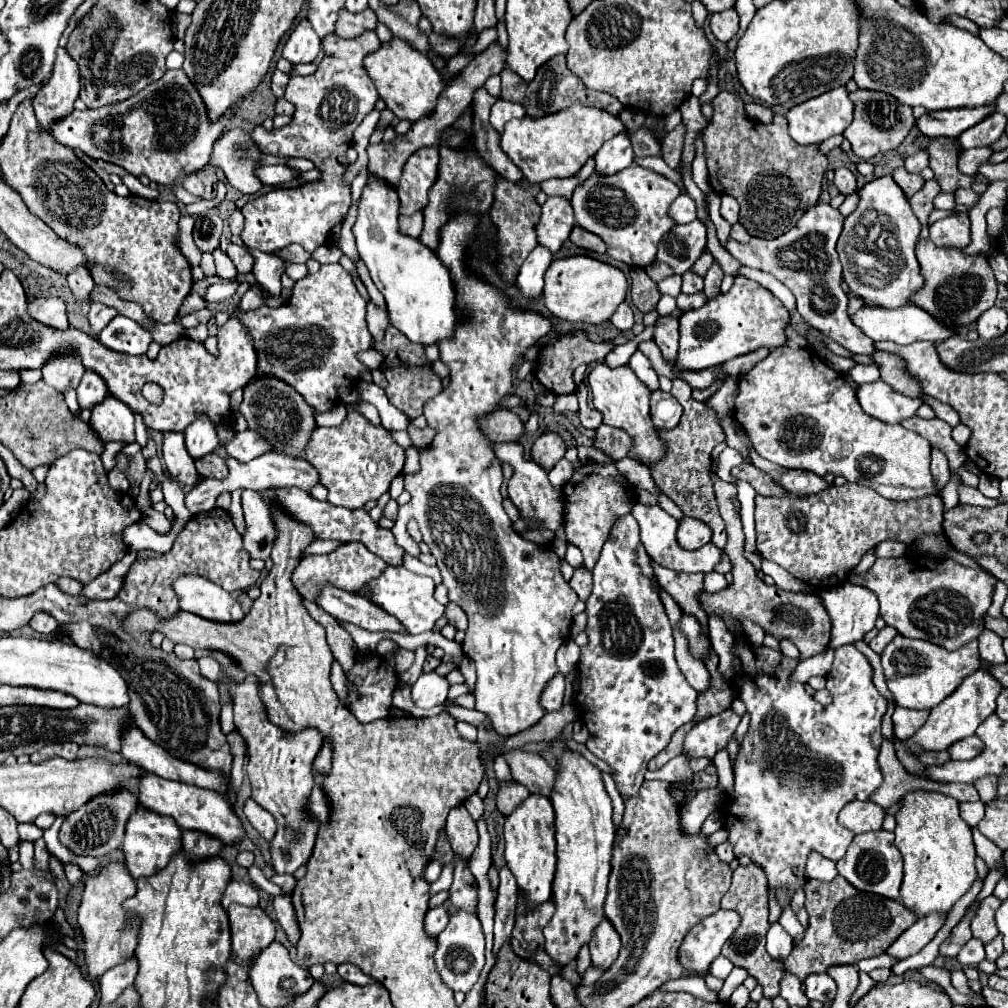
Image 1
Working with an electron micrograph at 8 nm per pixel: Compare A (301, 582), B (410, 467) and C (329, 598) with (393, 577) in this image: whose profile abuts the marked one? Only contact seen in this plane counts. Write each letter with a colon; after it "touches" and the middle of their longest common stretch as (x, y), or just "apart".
A: touches (372, 579)
B: apart
C: touches (383, 610)

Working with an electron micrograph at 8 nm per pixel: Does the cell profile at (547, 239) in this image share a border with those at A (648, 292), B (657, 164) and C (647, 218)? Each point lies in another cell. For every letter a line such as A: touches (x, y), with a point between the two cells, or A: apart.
A: apart
B: apart
C: touches (572, 212)

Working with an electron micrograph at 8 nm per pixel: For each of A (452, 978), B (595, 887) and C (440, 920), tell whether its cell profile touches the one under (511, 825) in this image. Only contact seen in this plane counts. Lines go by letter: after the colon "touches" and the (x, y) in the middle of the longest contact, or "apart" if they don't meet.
A: apart
B: touches (555, 846)
C: apart

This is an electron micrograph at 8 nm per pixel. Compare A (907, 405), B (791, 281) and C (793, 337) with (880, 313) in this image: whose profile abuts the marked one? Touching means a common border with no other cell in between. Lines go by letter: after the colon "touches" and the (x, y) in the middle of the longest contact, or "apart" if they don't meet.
A: apart
B: touches (860, 329)
C: apart

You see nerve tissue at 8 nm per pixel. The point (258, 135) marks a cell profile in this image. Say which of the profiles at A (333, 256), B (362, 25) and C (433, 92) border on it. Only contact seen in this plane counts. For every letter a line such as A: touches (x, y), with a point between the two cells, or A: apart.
A: touches (320, 245)
B: touches (355, 36)
C: touches (368, 73)

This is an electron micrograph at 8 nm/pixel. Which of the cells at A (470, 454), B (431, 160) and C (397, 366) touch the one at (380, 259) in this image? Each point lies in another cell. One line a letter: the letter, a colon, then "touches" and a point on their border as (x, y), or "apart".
A: touches (449, 275)
B: touches (398, 200)
C: touches (406, 336)

